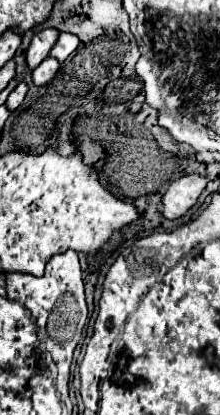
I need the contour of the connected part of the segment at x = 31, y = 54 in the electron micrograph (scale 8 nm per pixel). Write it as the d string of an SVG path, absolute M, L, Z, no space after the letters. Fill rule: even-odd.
M43 29L43 31L35 33L35 37L33 37L33 41L27 49L27 55L25 55L29 69L35 69L49 55L49 51L55 45L57 37L59 37L57 29Z

